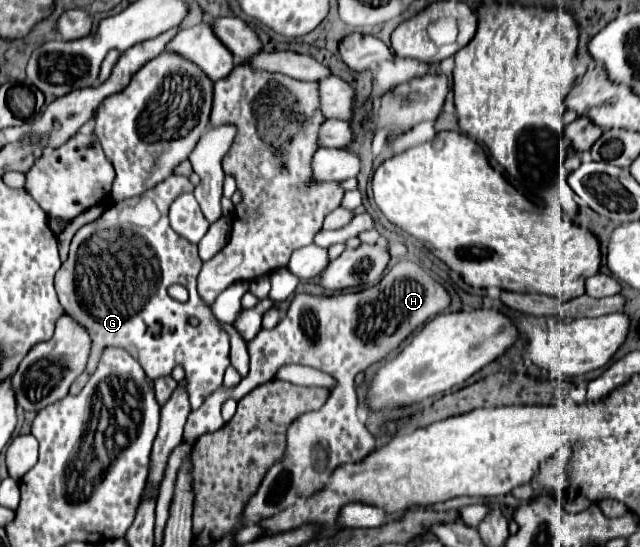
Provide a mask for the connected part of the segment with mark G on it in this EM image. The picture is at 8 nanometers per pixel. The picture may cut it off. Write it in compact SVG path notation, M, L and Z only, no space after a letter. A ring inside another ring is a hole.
M172 174L162 184L154 186L150 192L146 192L146 198L154 200L154 206L160 212L160 218L156 220L156 224L138 226L134 222L122 220L120 214L128 206L128 202L126 202L126 204L110 206L98 220L82 226L74 234L68 260L58 270L58 274L54 278L54 286L56 286L64 312L70 318L74 318L90 334L92 348L90 348L90 356L88 356L88 364L86 364L84 372L70 386L70 394L78 394L84 388L86 380L90 378L90 374L94 372L94 368L98 364L98 356L104 346L120 346L120 348L128 350L140 362L140 366L144 368L144 372L150 380L170 376L170 372L176 366L182 366L186 372L184 380L186 380L186 392L188 392L192 410L198 408L198 404L202 404L202 400L210 392L214 392L214 388L222 386L224 370L230 366L230 342L228 342L226 332L222 332L222 328L218 328L214 316L210 312L206 312L206 308L202 308L200 296L196 292L196 278L198 278L198 272L202 266L202 262L198 258L198 248L194 244L182 240L176 232L172 232L172 228L168 224L168 208L170 208L174 196L178 196L178 192L192 192L192 190L194 190L194 186L188 182L186 176ZM174 282L188 288L190 300L186 304L168 296L168 286L172 286ZM190 316L198 316L200 324L192 326L188 322Z

